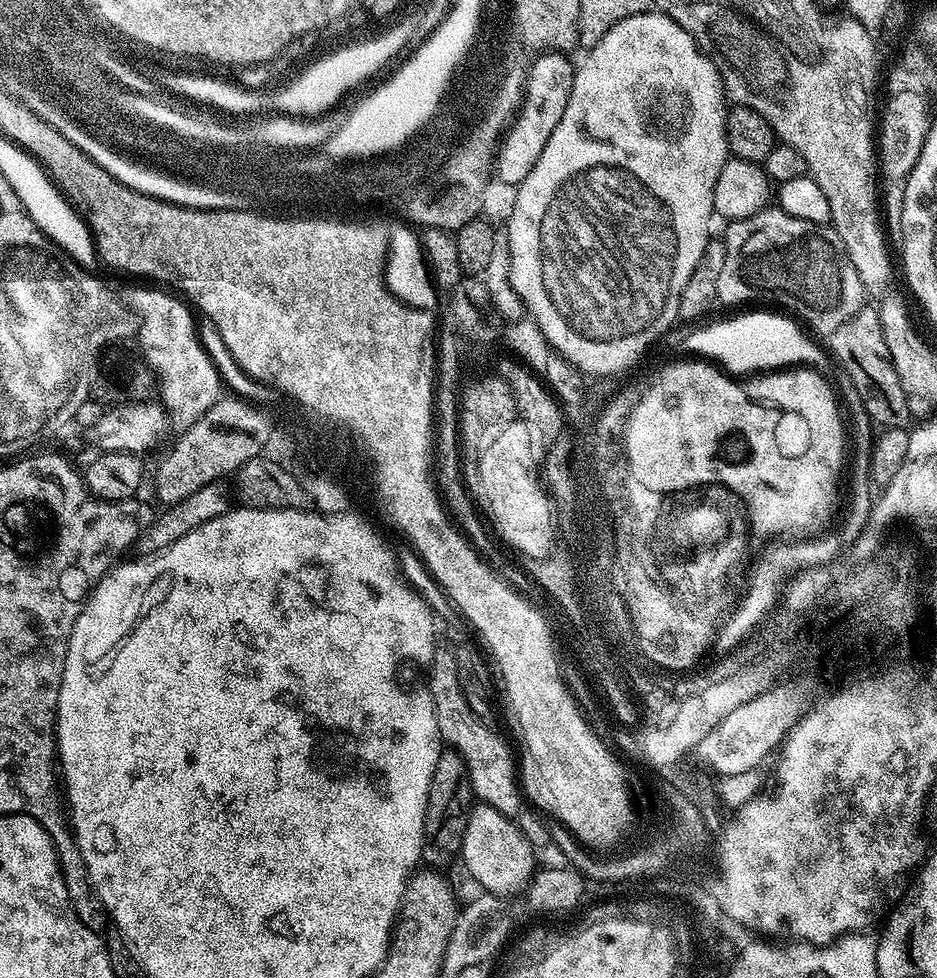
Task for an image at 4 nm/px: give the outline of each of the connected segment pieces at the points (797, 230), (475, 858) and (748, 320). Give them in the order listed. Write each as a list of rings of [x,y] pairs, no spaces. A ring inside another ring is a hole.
[[[769,206],[750,218],[733,220],[727,228],[728,233],[722,236],[726,246],[726,262],[722,262],[722,274],[718,278],[718,301],[721,305],[744,304],[747,300],[773,300],[781,304],[781,309],[789,313],[797,312],[792,314],[809,329],[812,327],[811,331],[817,337],[824,338],[831,337],[842,322],[850,322],[850,318],[865,307],[866,293],[862,278],[858,278],[858,270],[854,270],[854,262],[850,262],[850,254],[846,254],[846,246],[842,238],[838,238],[835,228],[802,222],[802,218],[794,218],[778,206]]]
[[[477,803],[469,811],[462,857],[485,893],[504,898],[508,896],[507,892],[523,889],[532,880],[537,867],[535,855],[537,853],[518,830],[515,819],[502,815],[488,804]]]
[[[772,310],[748,312],[745,316],[736,316],[724,324],[715,323],[715,334],[712,335],[712,340],[716,340],[716,352],[704,356],[708,362],[722,366],[724,375],[739,384],[757,374],[793,370],[815,374],[820,381],[832,384],[834,364],[826,352],[824,357],[823,350],[815,344],[817,341],[811,335],[804,336],[805,329],[795,319],[784,315],[780,320],[772,320],[775,313]]]

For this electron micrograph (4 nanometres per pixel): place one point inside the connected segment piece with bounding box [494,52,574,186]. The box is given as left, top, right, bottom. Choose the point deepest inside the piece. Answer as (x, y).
(549, 91)

